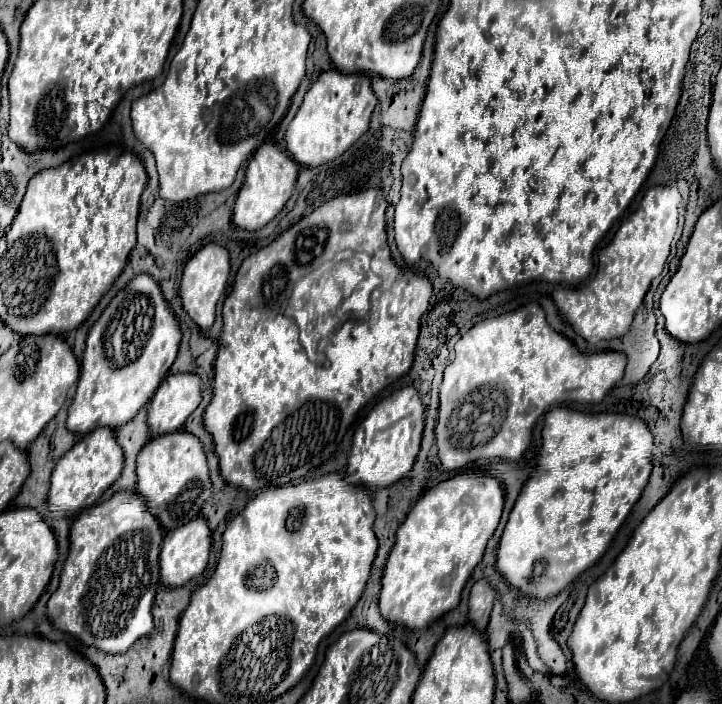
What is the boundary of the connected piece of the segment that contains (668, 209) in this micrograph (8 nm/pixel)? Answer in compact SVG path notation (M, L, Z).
M666 185L652 187L644 195L638 211L620 225L612 243L600 251L594 279L578 289L558 287L552 293L560 313L566 317L572 329L588 341L588 345L596 345L602 339L616 339L628 333L634 321L634 313L642 305L650 287L650 281L664 269L678 225L678 205L678 189Z

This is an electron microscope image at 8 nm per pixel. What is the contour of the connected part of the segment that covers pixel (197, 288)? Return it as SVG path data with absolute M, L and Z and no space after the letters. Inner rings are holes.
M210 243L202 247L184 267L182 281L180 281L180 299L184 311L190 315L190 319L200 327L200 329L210 329L214 323L214 313L216 313L216 303L226 291L230 275L230 259L228 251L216 243Z

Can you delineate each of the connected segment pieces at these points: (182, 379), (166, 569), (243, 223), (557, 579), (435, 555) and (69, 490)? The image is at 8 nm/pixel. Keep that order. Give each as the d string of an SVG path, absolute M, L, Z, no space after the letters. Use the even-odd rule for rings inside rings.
M192 373L168 375L148 405L148 427L152 437L178 431L188 415L198 407L200 377Z
M196 517L190 523L174 529L174 531L168 531L162 541L162 549L160 549L162 583L168 587L180 587L180 585L188 583L190 579L198 577L206 569L208 557L210 557L210 529L202 517Z
M264 143L260 145L254 155L248 161L246 167L246 179L238 191L234 209L232 209L232 223L246 231L262 229L266 223L270 223L286 205L294 191L294 183L298 177L298 163L286 153L282 153L276 145Z
M554 407L554 409L550 409L546 413L546 417L544 417L542 449L540 449L540 461L538 461L536 473L524 483L524 487L522 487L522 491L520 491L516 503L514 503L514 509L510 513L510 519L508 519L508 523L504 527L502 539L498 543L496 567L502 573L502 577L508 581L508 585L514 587L514 589L518 589L520 595L524 595L528 599L546 601L546 599L556 597L560 591L564 591L570 583L574 583L580 577L580 573L584 573L590 565L594 565L604 555L604 551L608 549L612 537L616 535L616 531L620 529L620 525L624 523L624 519L628 517L628 513L632 511L634 503L640 499L642 489L648 483L648 477L650 477L650 471L652 471L652 447L654 447L652 433L648 431L648 427L646 427L646 423L642 419L636 419L636 417L630 417L630 415L620 415L620 413L596 413L596 415L588 413L586 415L586 413L568 409L568 407ZM534 567L544 567L544 573L536 575Z
M464 471L426 491L398 527L396 543L388 555L380 591L382 617L408 629L424 629L452 611L472 569L482 561L502 507L502 485L486 473Z
M98 427L90 435L82 437L54 467L48 493L50 513L60 517L74 517L82 509L94 505L100 495L118 479L122 471L122 447L114 439L114 431L108 427Z

